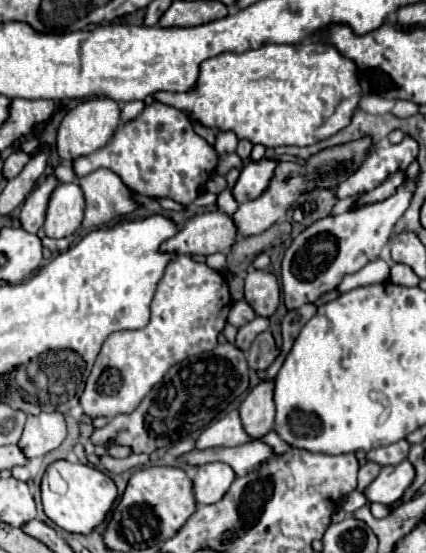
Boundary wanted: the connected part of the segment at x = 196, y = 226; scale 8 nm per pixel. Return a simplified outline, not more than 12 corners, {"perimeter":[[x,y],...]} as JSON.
{"perimeter":[[204,212],[162,242],[160,252],[228,252],[236,226],[224,212]]}

